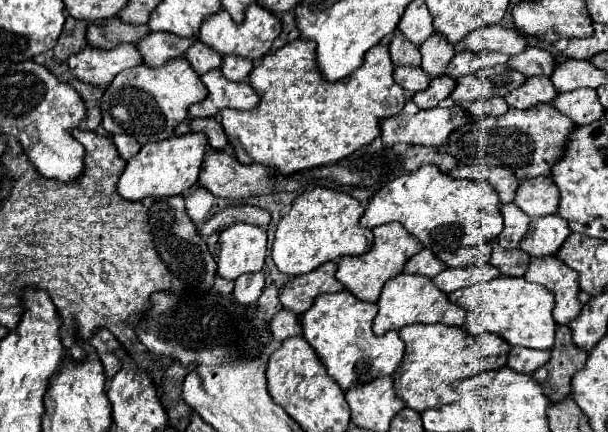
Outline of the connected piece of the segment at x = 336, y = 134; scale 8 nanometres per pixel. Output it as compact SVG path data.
M297 38L285 44L281 50L269 52L265 58L261 58L249 74L249 84L255 88L255 92L259 92L261 104L249 112L225 108L221 112L221 124L237 154L237 160L243 164L263 164L285 176L339 162L355 150L371 144L381 134L379 122L397 116L407 102L405 90L393 80L393 62L389 58L387 44L373 46L357 72L343 80L329 82L319 74L315 42Z

